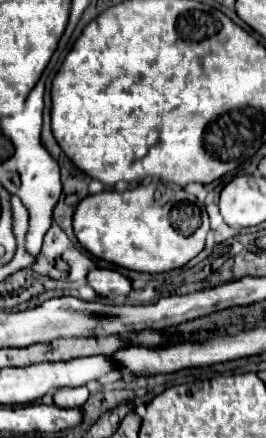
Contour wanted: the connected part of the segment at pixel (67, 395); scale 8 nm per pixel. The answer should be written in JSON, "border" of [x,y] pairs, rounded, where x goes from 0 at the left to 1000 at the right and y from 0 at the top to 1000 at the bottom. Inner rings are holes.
{"border":[[[323,881],[286,886],[233,886],[203,897],[203,920],[226,929],[256,929],[256,934],[286,934],[305,929],[338,904],[338,895]]]}

